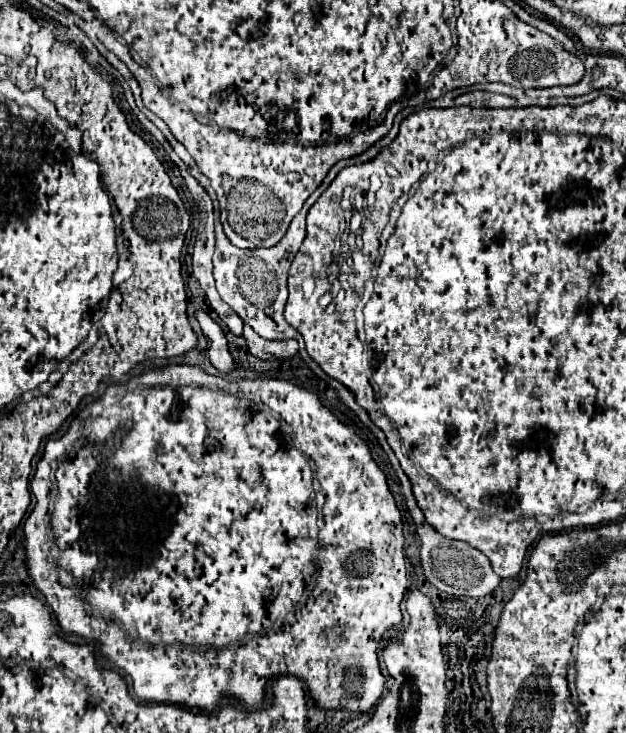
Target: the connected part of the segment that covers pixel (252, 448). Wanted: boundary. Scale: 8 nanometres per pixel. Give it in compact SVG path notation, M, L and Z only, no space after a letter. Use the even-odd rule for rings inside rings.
M168 365L168 367L166 367L166 369L160 369L160 371L148 371L148 373L144 373L144 375L140 375L140 377L134 377L134 385L140 385L140 387L136 387L136 389L134 389L134 391L130 391L130 393L126 393L126 395L124 395L124 397L122 397L122 399L120 399L120 403L116 403L116 405L112 405L112 407L106 407L106 409L104 409L104 415L100 415L100 417L96 417L96 419L94 419L94 421L92 421L92 419L88 419L88 421L86 421L86 433L84 433L84 437L82 437L82 439L78 439L78 437L80 437L80 431L78 431L78 429L76 429L76 431L70 431L70 433L68 433L68 435L66 435L66 437L62 437L62 439L55 439L55 440L54 440L54 439L49 439L49 440L48 440L48 441L47 441L47 443L46 443L46 445L45 445L45 450L44 450L44 453L43 453L43 456L42 456L42 458L41 458L41 459L40 459L40 463L37 463L37 466L36 466L36 473L34 473L34 477L32 477L32 483L30 483L30 485L32 485L32 487L34 487L34 495L36 495L36 507L34 507L34 511L32 511L32 513L30 513L30 517L28 517L28 519L26 519L26 525L24 525L24 533L26 533L26 541L28 541L28 547L26 547L26 549L28 549L28 553L26 553L26 555L28 555L28 571L30 571L30 575L32 575L32 579L34 579L34 583L36 583L36 587L38 587L38 589L40 589L40 591L42 591L42 593L44 593L44 595L46 595L46 601L48 601L48 605L50 605L50 607L52 607L52 611L54 611L54 613L56 613L56 619L58 619L58 623L60 623L60 627L62 627L62 629L64 629L64 631L68 631L68 633L78 633L78 635L82 635L82 637L86 637L86 639L90 639L90 641L96 641L96 643L98 643L98 645L100 645L100 649L102 649L102 653L104 653L104 655L106 655L106 657L108 657L108 659L110 659L110 661L112 661L112 663L114 663L114 665L116 665L116 667L120 667L120 669L124 669L124 671L126 671L126 673L128 673L128 675L130 675L130 677L132 677L132 689L134 689L134 693L136 693L136 697L138 697L138 699L140 699L140 701L142 701L142 703L144 703L144 701L154 701L154 703L184 703L184 705L190 705L190 707L202 707L202 709L214 709L214 707L216 707L216 705L218 705L218 701L220 701L220 699L222 699L222 697L224 697L224 695L230 695L230 697L236 697L236 699L238 699L238 701L242 701L242 703L244 703L244 705L248 705L248 707L260 707L260 705L262 705L262 697L264 697L264 683L266 683L266 681L268 681L268 679L270 679L270 677L272 677L272 675L294 675L294 677L298 677L298 679L304 679L304 681L306 681L306 685L310 685L310 687L312 687L312 697L314 697L314 699L316 699L316 703L318 703L318 707L320 707L320 709L338 709L338 707L340 707L340 709L350 709L350 711L358 711L358 713L368 713L368 711L370 711L370 709L372 709L372 707L374 707L374 705L376 705L376 703L378 703L378 699L380 699L380 697L382 697L382 693L384 693L384 683L386 683L386 679L384 679L384 677L382 677L382 673L380 673L380 667L378 667L378 653L376 653L376 651L378 651L378 645L380 645L380 637L382 637L382 635L384 635L384 631L386 631L386 629L388 629L388 627L398 627L398 625L400 625L400 621L402 621L402 613L400 613L400 601L402 601L402 597L404 597L404 591L406 591L406 565L404 565L404 537L402 537L402 517L400 517L400 511L398 511L398 507L396 507L396 501L394 501L394 497L392 497L392 493L390 493L390 491L388 491L388 485L386 485L386 477L384 477L384 473L382 473L382 471L380 471L380 467L378 467L378 465L376 465L376 463L374 463L374 459L372 459L372 455L370 455L370 451L368 451L368 445L366 445L366 443L364 443L364 441L362 441L362 439L360 439L360 437L358 437L358 435L356 435L356 433L354 433L354 431L352 431L352 429L350 429L350 427L346 427L346 425L342 425L342 423L340 423L340 421L338 421L338 419L336 419L336 417L334 417L334 415L332 415L332 413L330 413L330 411L328 411L328 409L326 409L326 407L324 407L324 405L322 405L322 403L320 403L320 399L318 399L318 397L316 397L316 395L314 395L314 393L310 393L310 391L306 391L306 389L302 389L302 387L296 387L296 385L292 385L292 383L290 383L290 381L284 381L284 379L272 379L272 377L266 377L266 379L246 379L246 381L238 381L238 383L236 383L236 381L232 381L232 383L228 383L228 381L224 381L224 379L220 379L220 377L212 377L212 375L208 375L208 373L204 373L204 371L202 371L202 369L200 369L200 367L190 367L190 365ZM74 439L78 439L78 441L76 441L76 443L74 443L74 445L72 445L72 447L70 447L70 457L68 457L68 461L66 461L66 463L62 463L62 465L60 465L60 467L58 467L58 471L56 471L56 487L58 487L58 501L56 501L56 505L54 505L54 515L52 515L52 529L54 529L54 535L56 535L56 537L58 537L58 539L56 539L56 541L58 541L58 547L60 547L60 559L58 559L58 561L60 561L60 563L56 563L56 569L58 569L58 571L54 571L54 563L50 563L50 511L48 511L48 505L50 505L50 479L46 479L46 475L50 475L50 472L52 472L52 469L51 469L51 466L50 466L50 462L52 462L52 461L53 461L53 460L57 460L57 459L60 459L60 460L62 460L62 459L63 459L63 458L64 458L64 457L65 457L65 455L66 455L66 445L70 445L70 443L72 443L72 441L74 441ZM316 555L320 555L320 575L318 575L318 579L316 579L316 585L314 585L314 589L312 589L312 593L310 593L310 599L308 599L308 601L306 601L306 605L304 605L304 607L302 607L302 609L298 609L298 611L294 611L294 607L296 607L296 605L298 605L298 601L300 601L300 599L302 599L302 595L304 595L304 589L306 589L306 585L308 585L308 583L310 583L310 579L312 579L312 575L314 575L314 569L316 569ZM292 611L294 611L294 613L296 613L296 621L294 621L294 623L292 623L292 625L288 625L288 623L286 623L286 619L288 619L288 615L290 615L290 613L292 613Z

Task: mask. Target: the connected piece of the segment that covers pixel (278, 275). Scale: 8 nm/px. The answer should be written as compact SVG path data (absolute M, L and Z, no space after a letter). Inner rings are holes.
M216 213L216 253L214 253L216 289L222 297L222 301L228 303L236 311L238 317L250 315L250 323L254 323L252 329L264 339L270 339L270 341L298 339L298 343L304 343L302 335L298 335L296 329L292 329L290 325L278 327L278 319L274 319L274 315L266 315L266 311L274 311L274 303L282 303L282 307L286 305L288 269L290 269L292 259L304 241L304 237L306 237L306 215L298 213L294 217L294 223L290 223L290 229L286 231L284 239L276 247L254 249L254 251L238 249L224 237L224 231L222 231L222 225L218 221L218 213ZM222 287L226 287L226 295L222 295ZM262 315L266 315L266 319L262 319Z

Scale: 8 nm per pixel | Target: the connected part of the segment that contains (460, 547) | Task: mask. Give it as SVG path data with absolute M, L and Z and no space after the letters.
M402 469L396 475L402 483L402 495L406 497L406 505L408 505L408 511L412 515L412 521L416 523L416 533L418 533L418 539L420 539L420 561L422 561L426 581L430 585L434 585L442 595L448 595L448 597L474 597L474 599L478 599L478 597L490 595L498 587L500 577L492 571L488 557L484 553L480 553L478 549L470 547L468 543L446 539L438 531L434 533L430 529L430 525L426 523L424 513L420 511L420 507L416 507L408 477L404 475Z

